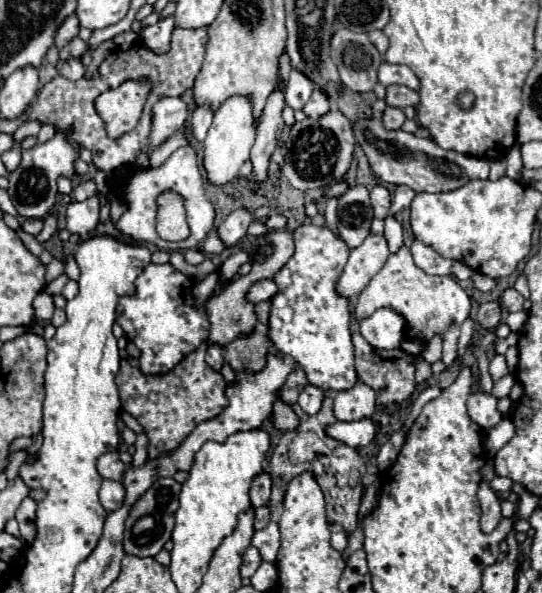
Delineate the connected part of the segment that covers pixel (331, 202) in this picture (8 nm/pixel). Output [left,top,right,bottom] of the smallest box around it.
[324,198,338,234]

